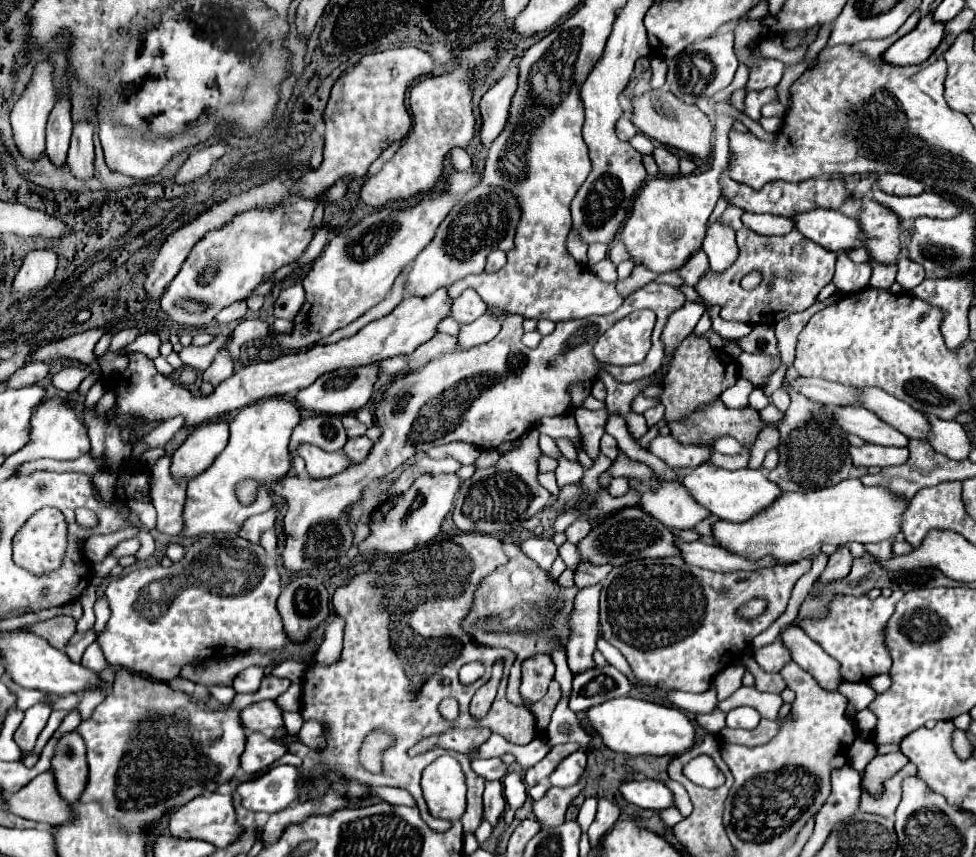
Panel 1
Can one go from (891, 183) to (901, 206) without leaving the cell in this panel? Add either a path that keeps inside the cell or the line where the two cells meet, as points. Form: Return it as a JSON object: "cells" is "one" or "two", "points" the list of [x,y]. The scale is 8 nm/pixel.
{"cells":"two","points":[[876,188],[881,189],[883,192],[886,192],[887,194],[902,197],[918,196],[919,194],[922,194],[923,190]]}

